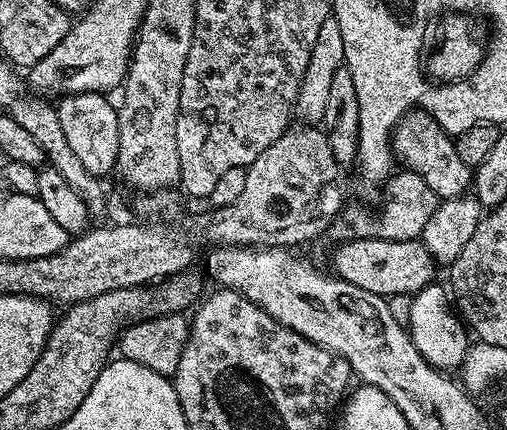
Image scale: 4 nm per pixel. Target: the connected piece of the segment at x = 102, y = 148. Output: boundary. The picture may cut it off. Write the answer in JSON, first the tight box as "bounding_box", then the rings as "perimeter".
{"bounding_box":[54,93,120,177],"perimeter":[[[78,93],[61,98],[54,107],[62,133],[66,133],[66,145],[74,149],[86,173],[97,177],[105,177],[115,167],[117,170],[120,163],[120,112],[108,99],[104,93]]]}

